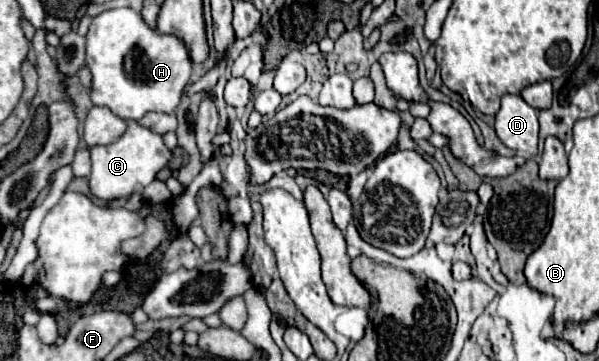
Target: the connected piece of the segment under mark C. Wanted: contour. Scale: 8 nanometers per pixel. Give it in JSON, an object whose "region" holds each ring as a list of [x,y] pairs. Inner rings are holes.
{"region":[[[135,121],[127,123],[127,131],[119,137],[119,141],[105,145],[105,147],[91,147],[91,175],[89,175],[89,189],[95,197],[103,201],[125,199],[135,191],[147,187],[155,175],[167,167],[171,159],[171,151],[165,147],[163,137],[149,131],[147,127],[137,125]]]}

